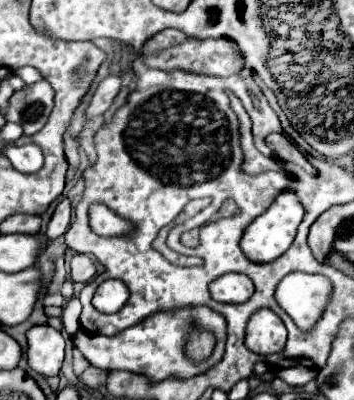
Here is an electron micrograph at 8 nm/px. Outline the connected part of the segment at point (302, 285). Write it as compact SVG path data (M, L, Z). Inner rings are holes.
M296 272L280 281L275 299L301 330L311 330L325 312L331 292L325 276Z

